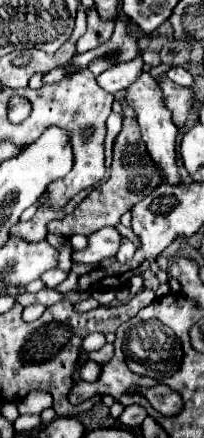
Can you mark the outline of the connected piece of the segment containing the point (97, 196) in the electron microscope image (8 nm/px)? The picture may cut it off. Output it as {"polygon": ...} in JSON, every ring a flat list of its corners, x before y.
{"polygon":[[123,118,123,128,113,144,113,164,111,164,111,176,105,184,91,190,91,194,75,206,71,214,67,214,61,220,51,220,47,224,47,230,51,234,59,236,73,236,73,234,93,234,105,226,117,226,119,218,129,212,147,192,155,190,159,184,163,184,163,174,155,168,155,162,151,156,147,156,147,148,141,140,139,124,135,118]]}

